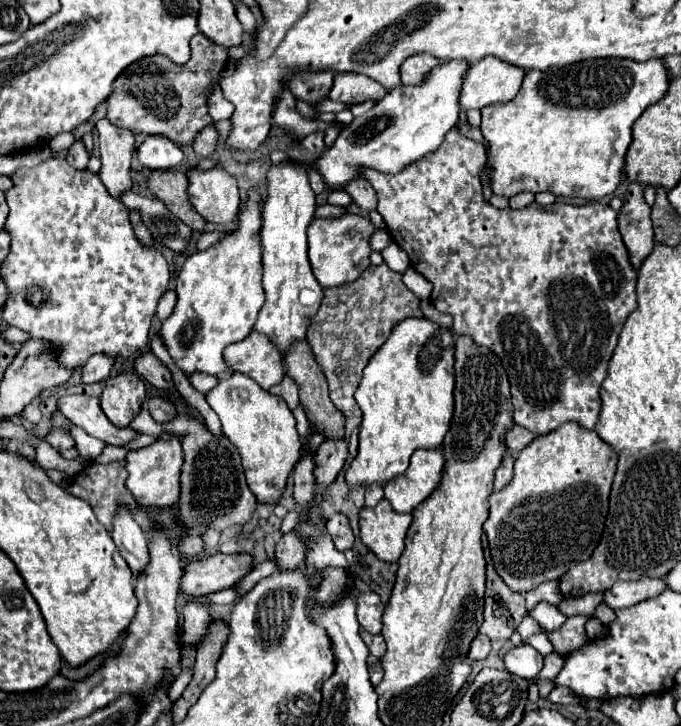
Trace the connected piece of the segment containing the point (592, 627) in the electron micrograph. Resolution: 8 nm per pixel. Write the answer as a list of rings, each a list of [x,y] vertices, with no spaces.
[[[591,618],[591,620],[585,624],[585,630],[587,630],[589,640],[599,640],[599,638],[605,636],[605,624],[603,624],[599,618]]]

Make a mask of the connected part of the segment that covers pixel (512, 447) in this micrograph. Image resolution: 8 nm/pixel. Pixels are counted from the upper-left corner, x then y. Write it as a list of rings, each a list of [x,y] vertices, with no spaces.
[[[513,426],[513,428],[507,432],[507,436],[505,436],[507,452],[509,452],[509,454],[521,452],[533,438],[535,438],[535,434],[531,434],[529,430],[525,430],[525,428],[521,428],[521,426]]]

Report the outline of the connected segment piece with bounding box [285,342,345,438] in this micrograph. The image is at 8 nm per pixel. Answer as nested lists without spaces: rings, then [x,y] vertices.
[[[299,342],[291,348],[291,352],[285,356],[285,366],[287,366],[287,374],[297,382],[299,386],[299,398],[301,404],[305,404],[305,410],[309,414],[309,420],[313,420],[313,426],[317,430],[323,430],[325,436],[335,436],[341,438],[345,434],[345,416],[341,412],[337,412],[337,408],[333,406],[333,402],[329,400],[327,394],[327,382],[325,376],[319,368],[319,364],[313,360],[311,348],[307,342]]]

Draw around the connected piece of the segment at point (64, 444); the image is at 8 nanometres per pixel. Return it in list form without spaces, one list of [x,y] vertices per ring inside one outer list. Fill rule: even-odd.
[[[51,430],[45,440],[55,448],[55,450],[67,450],[67,448],[73,448],[75,442],[73,438],[67,434],[67,432],[61,432],[61,430]]]

